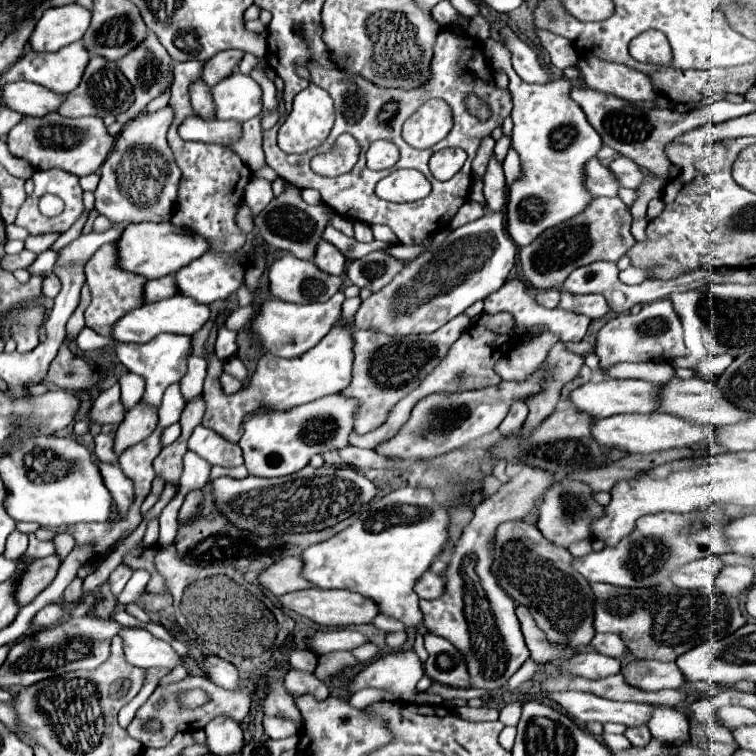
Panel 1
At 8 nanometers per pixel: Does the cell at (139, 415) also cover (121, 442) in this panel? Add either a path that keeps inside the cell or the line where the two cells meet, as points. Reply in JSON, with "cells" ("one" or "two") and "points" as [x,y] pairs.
{"cells":"one","points":[[127,427]]}

